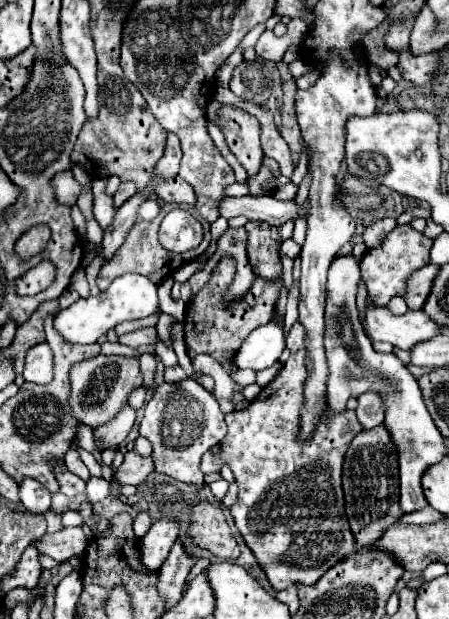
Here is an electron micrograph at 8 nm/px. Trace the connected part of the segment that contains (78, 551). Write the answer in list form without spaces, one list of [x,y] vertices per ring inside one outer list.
[[[65,528],[55,534],[45,534],[33,544],[39,548],[41,554],[47,554],[57,562],[65,562],[71,556],[81,556],[89,540],[81,528]]]

